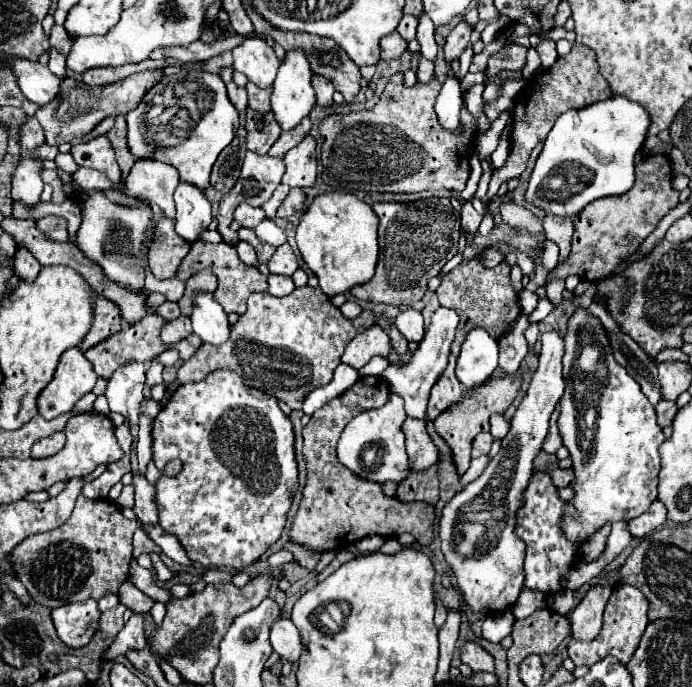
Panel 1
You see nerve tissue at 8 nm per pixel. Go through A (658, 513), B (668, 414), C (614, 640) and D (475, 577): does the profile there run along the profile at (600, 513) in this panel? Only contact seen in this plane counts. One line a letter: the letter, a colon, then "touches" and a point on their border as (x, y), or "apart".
A: touches (643, 512)
B: touches (655, 417)
C: apart
D: touches (561, 371)

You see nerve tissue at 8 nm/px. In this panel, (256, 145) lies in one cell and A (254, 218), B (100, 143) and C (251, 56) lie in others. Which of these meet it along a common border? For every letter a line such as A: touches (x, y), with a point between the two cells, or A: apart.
A: apart
B: apart
C: apart

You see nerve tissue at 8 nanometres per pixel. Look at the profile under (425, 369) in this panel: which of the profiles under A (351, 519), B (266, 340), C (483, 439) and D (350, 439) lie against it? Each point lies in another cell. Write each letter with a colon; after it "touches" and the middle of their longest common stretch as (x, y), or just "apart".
A: touches (386, 383)
B: apart
C: apart
D: touches (402, 400)

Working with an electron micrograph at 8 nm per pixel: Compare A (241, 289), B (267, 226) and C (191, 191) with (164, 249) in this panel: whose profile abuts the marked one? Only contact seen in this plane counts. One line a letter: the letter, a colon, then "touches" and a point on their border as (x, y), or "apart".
A: touches (182, 260)
B: apart
C: touches (178, 234)

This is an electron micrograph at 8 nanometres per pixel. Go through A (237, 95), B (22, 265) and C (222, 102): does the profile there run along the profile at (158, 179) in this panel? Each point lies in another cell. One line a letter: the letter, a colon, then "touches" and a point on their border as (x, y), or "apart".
A: apart
B: apart
C: touches (163, 162)

